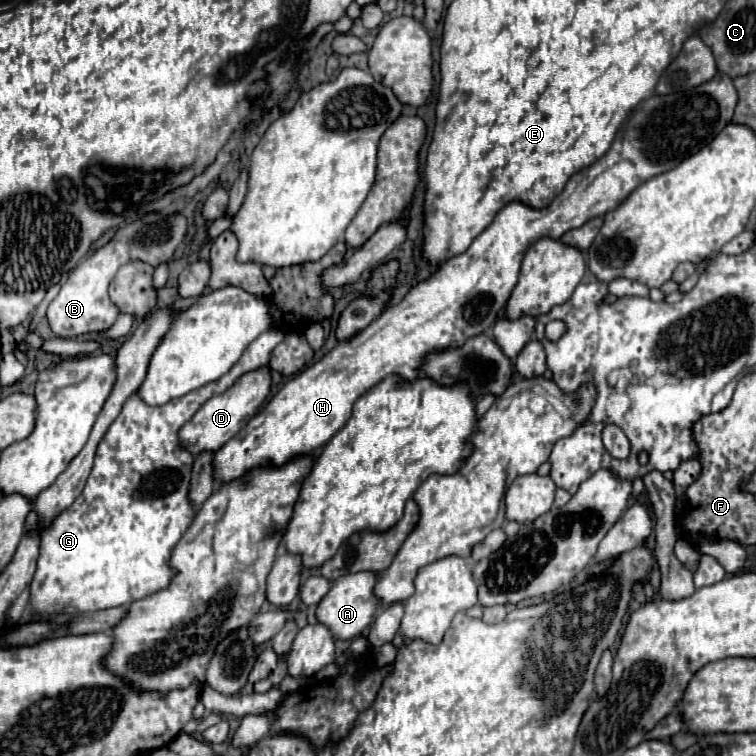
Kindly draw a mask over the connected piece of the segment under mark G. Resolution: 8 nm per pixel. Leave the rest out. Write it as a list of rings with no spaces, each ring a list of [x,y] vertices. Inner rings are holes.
[[[265,331],[261,333],[245,351],[245,355],[239,359],[239,363],[221,379],[203,385],[197,391],[187,393],[185,397],[173,399],[161,407],[151,407],[143,403],[137,395],[131,395],[119,417],[113,421],[109,431],[105,433],[105,441],[99,443],[95,453],[95,463],[91,469],[91,475],[87,477],[87,485],[83,493],[75,499],[75,503],[61,511],[49,525],[41,525],[35,511],[27,515],[25,531],[37,531],[39,533],[39,559],[37,559],[37,571],[31,581],[31,613],[33,617],[45,617],[45,615],[57,615],[57,613],[85,613],[85,611],[99,611],[99,609],[111,609],[111,607],[123,607],[137,599],[143,599],[159,589],[165,589],[173,577],[173,571],[167,565],[167,559],[181,539],[181,535],[187,531],[191,519],[193,519],[193,507],[187,501],[187,489],[189,489],[189,475],[191,465],[195,457],[185,451],[179,445],[179,429],[183,423],[187,423],[195,411],[213,395],[223,393],[229,389],[235,381],[241,379],[241,375],[249,371],[263,369],[269,363],[269,355],[273,347],[285,339],[289,333],[283,331]]]

